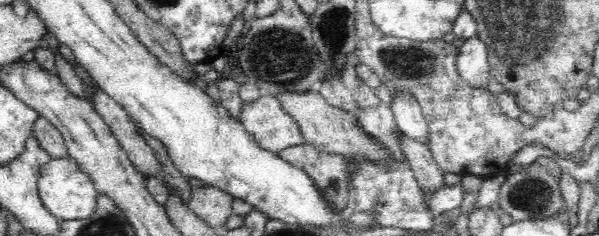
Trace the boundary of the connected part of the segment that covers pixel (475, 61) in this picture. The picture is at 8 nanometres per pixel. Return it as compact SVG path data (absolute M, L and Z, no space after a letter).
M474 35L464 41L456 66L458 73L466 79L466 83L475 87L484 87L489 82L490 65L489 49L481 36Z

